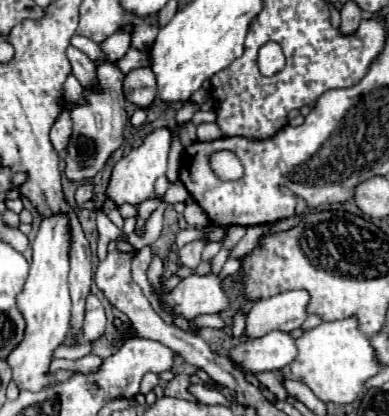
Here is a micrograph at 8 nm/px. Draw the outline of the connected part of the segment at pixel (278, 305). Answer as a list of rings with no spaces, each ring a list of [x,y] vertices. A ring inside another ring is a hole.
[[[290,290],[266,300],[258,300],[246,316],[246,336],[260,338],[272,330],[292,332],[308,318],[310,294],[306,290]]]

